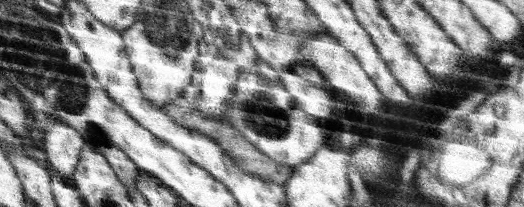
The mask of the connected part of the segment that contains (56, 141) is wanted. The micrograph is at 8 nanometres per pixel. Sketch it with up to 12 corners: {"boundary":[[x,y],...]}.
{"boundary":[[64,122],[46,133],[56,174],[71,179],[84,139]]}

